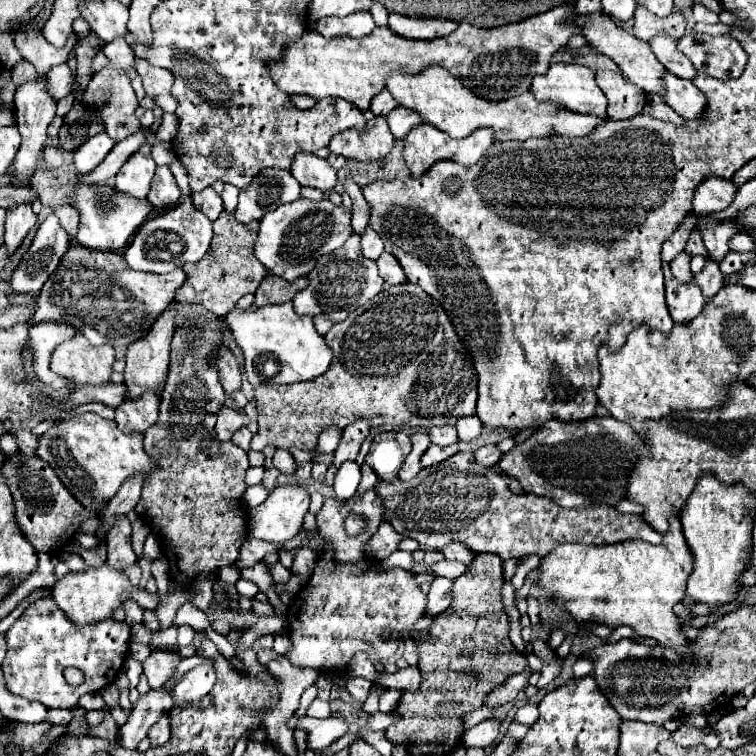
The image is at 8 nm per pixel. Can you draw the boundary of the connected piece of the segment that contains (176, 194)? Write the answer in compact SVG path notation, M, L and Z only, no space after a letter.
M167 165L157 167L147 199L153 203L155 209L165 209L165 207L173 207L179 201L179 197L181 197L181 191L169 167Z

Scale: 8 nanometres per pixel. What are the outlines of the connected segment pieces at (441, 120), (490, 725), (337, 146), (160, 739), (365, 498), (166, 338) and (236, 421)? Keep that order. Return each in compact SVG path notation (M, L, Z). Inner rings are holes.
M431 65L431 69L425 69L417 75L391 73L391 77L385 81L385 89L393 93L401 107L421 113L427 123L449 133L453 139L467 137L479 127L493 127L495 141L527 141L529 137L547 137L551 135L551 129L557 135L579 137L591 133L601 123L601 119L593 115L579 115L567 109L557 109L553 103L539 103L531 93L523 93L507 101L487 101L475 97L475 93L471 93L463 81L459 81L459 77L451 77L451 73L441 69L441 65Z
M485 719L479 725L475 725L463 733L463 745L465 747L493 745L495 739L499 737L499 727L501 727L499 719Z
M383 115L373 117L367 123L367 129L347 129L337 133L329 149L335 155L343 155L347 159L357 159L357 161L377 161L383 159L395 143L393 133L389 131L387 119Z
M163 715L151 729L149 729L149 733L147 733L147 739L151 741L151 745L153 747L161 747L161 745L165 745L167 741L169 741L169 737L171 737L171 729L169 729L169 717L167 715Z
M379 483L343 505L333 497L325 497L323 507L317 513L317 535L325 541L325 549L319 553L307 585L297 593L287 609L287 623L293 643L287 651L287 659L293 665L311 667L317 671L343 671L349 659L359 649L367 649L367 645L373 645L373 649L379 653L377 661L391 659L397 649L395 639L411 629L425 613L427 599L415 583L415 575L401 567L379 571L379 563L371 563L365 553L367 541L383 521L383 501L379 501L377 487ZM349 513L367 515L369 527L363 535L345 535L343 523ZM387 629L391 631L391 637L389 641L383 641L383 633Z
M175 301L175 305L171 305L171 309L167 309L167 313L161 313L155 321L155 325L147 331L145 337L141 337L139 341L131 343L127 347L127 365L125 365L125 385L127 385L127 395L129 397L139 397L145 389L163 389L165 379L167 379L167 371L169 371L169 347L171 347L171 337L175 333L175 307L179 303Z
M223 407L223 409L217 413L215 433L217 433L217 439L219 439L219 441L229 441L231 435L233 435L239 427L243 427L243 413L241 413L241 411Z

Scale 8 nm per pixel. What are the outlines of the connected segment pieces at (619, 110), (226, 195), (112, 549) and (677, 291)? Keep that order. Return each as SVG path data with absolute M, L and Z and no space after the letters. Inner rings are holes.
M599 69L595 75L597 75L597 85L609 99L607 107L609 119L629 119L643 111L643 105L647 101L643 89L633 85L621 73Z
M225 185L221 197L223 197L227 213L235 211L235 207L237 207L237 195L239 195L239 189L235 189L235 185Z
M123 515L115 519L115 525L107 533L107 563L121 571L133 561L137 561L137 557L131 549L131 521Z
M675 277L665 281L665 299L669 313L675 323L687 323L695 315L701 313L705 301L703 293L699 293L699 285L695 285L695 279L687 281L683 285L681 281L675 281Z

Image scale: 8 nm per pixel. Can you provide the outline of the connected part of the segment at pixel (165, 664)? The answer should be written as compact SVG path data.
M163 649L151 651L151 655L143 663L143 673L149 679L149 687L161 689L175 671L179 659L181 655L177 651L163 651Z

